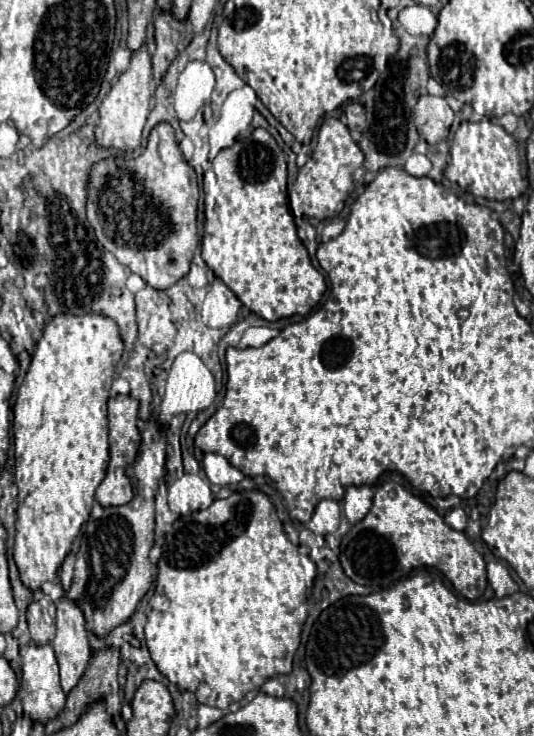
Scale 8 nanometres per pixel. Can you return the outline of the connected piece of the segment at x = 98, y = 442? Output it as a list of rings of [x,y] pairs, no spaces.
[[[55,315],[45,325],[43,337],[35,347],[31,365],[17,391],[13,407],[13,443],[19,507],[13,559],[19,567],[23,585],[33,591],[39,591],[45,581],[57,577],[57,569],[67,557],[73,539],[89,519],[95,489],[105,479],[109,463],[107,397],[123,349],[125,345],[119,327],[107,315]]]

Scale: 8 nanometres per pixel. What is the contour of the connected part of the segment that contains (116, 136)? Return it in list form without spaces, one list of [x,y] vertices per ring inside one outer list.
[[[149,45],[139,47],[131,53],[129,67],[119,75],[113,89],[105,95],[99,113],[101,123],[95,129],[97,143],[101,147],[117,147],[123,151],[133,151],[141,143],[141,131],[149,115],[149,101],[153,95],[153,73],[151,73],[151,51]]]

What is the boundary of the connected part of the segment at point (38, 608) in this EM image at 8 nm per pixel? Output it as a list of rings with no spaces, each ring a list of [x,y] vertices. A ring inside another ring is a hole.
[[[43,595],[43,597],[29,603],[27,623],[29,623],[33,643],[45,645],[45,643],[53,641],[53,635],[55,635],[55,603],[51,601],[51,597]]]

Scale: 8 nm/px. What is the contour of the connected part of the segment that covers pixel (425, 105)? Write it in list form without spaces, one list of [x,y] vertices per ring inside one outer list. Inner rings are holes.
[[[431,95],[419,97],[413,115],[419,135],[429,145],[437,145],[449,135],[449,127],[455,117],[455,113],[451,111],[451,107],[443,97],[431,97]]]

